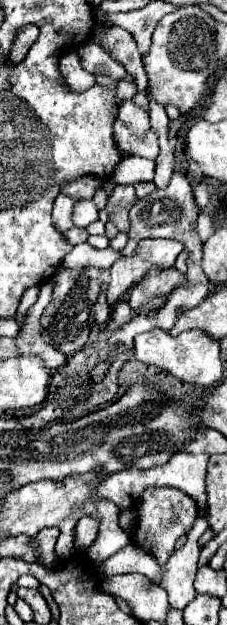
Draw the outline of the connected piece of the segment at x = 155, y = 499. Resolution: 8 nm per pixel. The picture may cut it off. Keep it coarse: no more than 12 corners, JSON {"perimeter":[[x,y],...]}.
{"perimeter":[[178,489],[138,501],[134,543],[166,563],[196,519]]}

